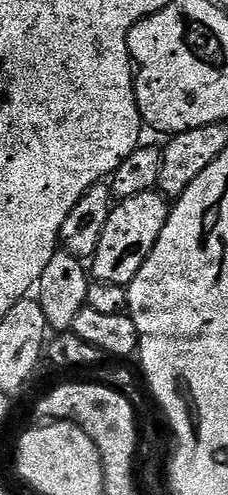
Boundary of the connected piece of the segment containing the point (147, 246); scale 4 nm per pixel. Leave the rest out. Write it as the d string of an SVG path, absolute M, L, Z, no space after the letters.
M156 189L117 200L110 219L106 219L102 227L102 239L98 239L96 252L90 258L91 276L102 283L129 285L134 275L142 271L142 263L146 263L150 251L154 251L154 243L158 243L158 235L162 235L162 227L166 227L169 208L169 198Z

